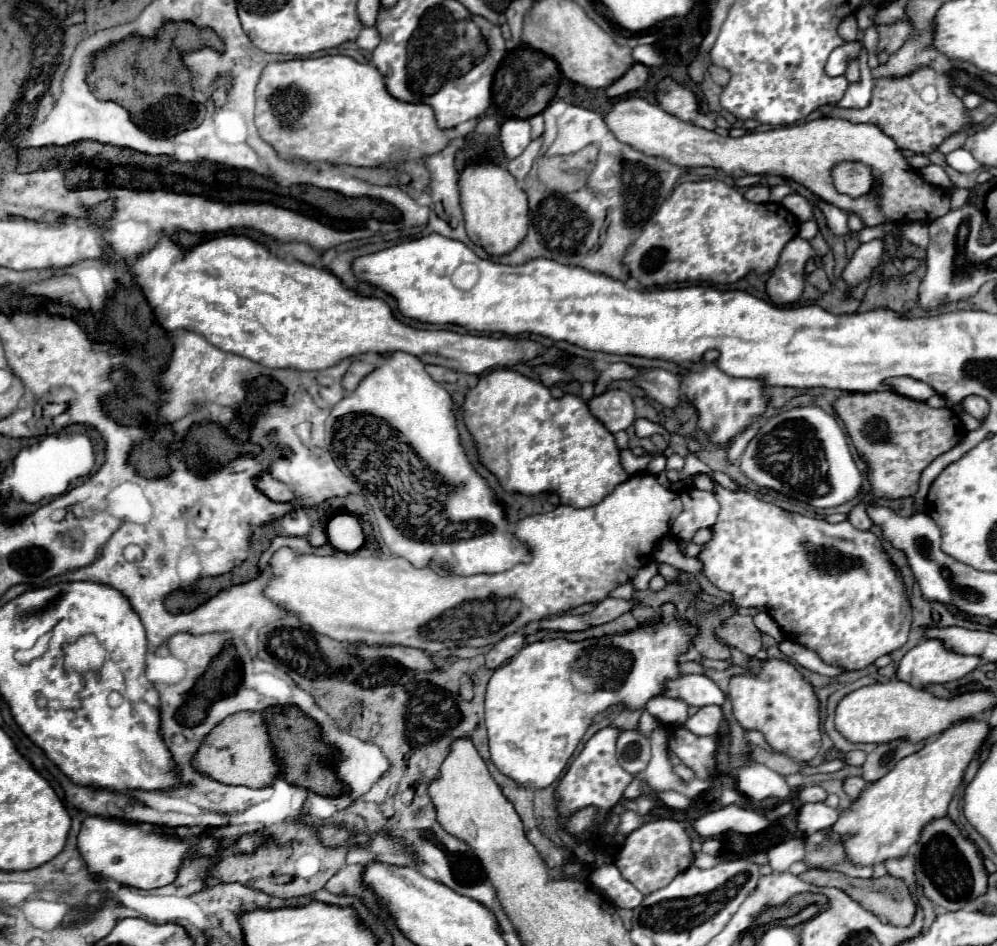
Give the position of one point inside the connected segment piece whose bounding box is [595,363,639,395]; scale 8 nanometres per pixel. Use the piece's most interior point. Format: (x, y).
(618, 370)

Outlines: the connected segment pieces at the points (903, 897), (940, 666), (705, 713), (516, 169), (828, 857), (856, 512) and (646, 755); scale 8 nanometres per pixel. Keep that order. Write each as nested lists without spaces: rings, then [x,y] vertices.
[[[811,869],[811,871],[803,873],[801,879],[809,881],[813,885],[819,885],[819,887],[839,887],[839,889],[843,889],[847,895],[851,895],[851,899],[855,899],[867,911],[875,913],[883,923],[897,925],[897,927],[907,927],[907,925],[911,925],[911,919],[915,917],[917,907],[915,907],[915,901],[911,897],[909,889],[901,881],[897,881],[889,875],[883,877],[883,879],[867,879],[867,881],[861,879],[859,881],[859,879],[851,879],[851,877],[847,877],[843,873],[837,873],[837,871],[815,871],[815,869]]]
[[[939,639],[921,641],[901,659],[895,677],[917,689],[931,683],[951,683],[971,673],[981,663],[979,657],[957,655],[947,651]]]
[[[707,705],[707,707],[701,707],[695,715],[691,715],[681,727],[685,727],[687,731],[691,731],[693,735],[699,735],[699,737],[717,735],[721,721],[723,721],[721,707]]]
[[[543,135],[537,137],[535,141],[531,141],[531,143],[527,145],[527,149],[525,149],[519,157],[515,157],[515,159],[511,159],[511,161],[507,163],[509,173],[511,173],[517,181],[521,181],[521,179],[529,173],[529,169],[531,169],[531,165],[533,165],[533,159],[539,157],[541,145],[543,145]]]
[[[819,831],[813,833],[807,839],[807,863],[811,867],[831,867],[839,861],[843,861],[845,851],[843,851],[843,843],[837,835],[827,837],[827,831]]]
[[[863,503],[855,505],[847,519],[849,519],[849,523],[851,523],[853,527],[857,527],[857,529],[863,529],[863,531],[869,531],[869,529],[871,529],[871,521],[869,521],[869,515],[867,515]]]
[[[621,731],[617,739],[617,759],[621,767],[633,775],[641,773],[651,759],[651,743],[639,731]]]

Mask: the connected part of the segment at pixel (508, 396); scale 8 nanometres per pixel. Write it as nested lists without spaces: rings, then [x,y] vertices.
[[[495,369],[483,375],[477,387],[469,389],[465,401],[465,425],[479,445],[481,463],[497,475],[505,491],[523,495],[539,495],[555,491],[563,505],[591,507],[601,503],[619,483],[625,483],[631,475],[621,465],[621,451],[615,437],[599,419],[589,413],[589,407],[581,397],[565,395],[555,399],[541,381],[533,381],[511,369]]]

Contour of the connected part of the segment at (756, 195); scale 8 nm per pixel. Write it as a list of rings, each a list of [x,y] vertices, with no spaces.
[[[753,185],[753,187],[749,187],[747,191],[745,191],[745,195],[743,195],[747,201],[751,201],[751,203],[765,203],[765,199],[767,199],[767,187],[763,187],[763,185]]]

